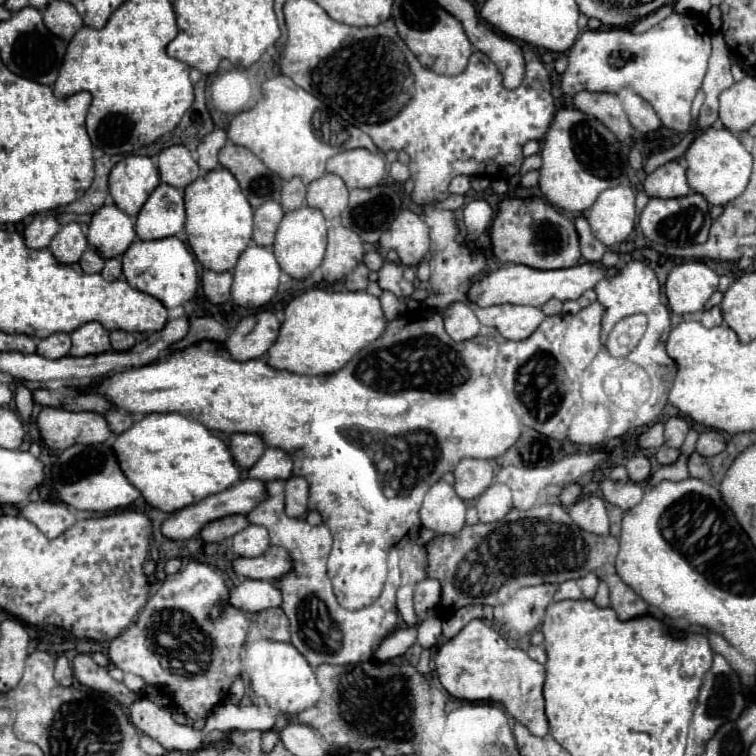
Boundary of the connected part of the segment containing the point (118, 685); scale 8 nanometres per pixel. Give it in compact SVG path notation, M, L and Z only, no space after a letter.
M78 655L78 657L74 657L72 667L74 667L74 677L82 685L86 685L90 689L96 689L96 691L104 691L104 693L112 695L116 701L120 701L122 705L132 705L140 697L138 693L130 691L122 681L112 679L104 667L96 665L92 661L90 655Z

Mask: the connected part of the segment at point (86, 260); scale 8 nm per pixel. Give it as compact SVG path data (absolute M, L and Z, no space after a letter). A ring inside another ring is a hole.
M86 249L80 259L80 267L84 273L100 273L104 267L104 259L94 249Z

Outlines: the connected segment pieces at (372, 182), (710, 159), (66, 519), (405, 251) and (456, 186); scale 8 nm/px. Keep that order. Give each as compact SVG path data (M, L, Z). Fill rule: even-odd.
M350 149L328 159L326 169L342 177L348 189L368 189L376 187L382 181L386 173L386 161L382 155L368 149Z
M710 127L704 133L700 133L686 151L686 161L688 161L686 175L690 189L700 193L710 205L724 207L738 195L742 195L744 189L748 187L752 171L752 155L744 149L738 135L728 129Z
M58 501L26 503L20 509L20 515L34 523L50 539L62 535L74 523L74 515Z
M402 211L382 233L378 243L384 251L394 249L400 255L402 265L416 267L430 249L428 225L414 211Z
M466 175L454 177L452 183L450 183L450 191L452 193L458 193L458 195L466 195L470 191L470 179Z

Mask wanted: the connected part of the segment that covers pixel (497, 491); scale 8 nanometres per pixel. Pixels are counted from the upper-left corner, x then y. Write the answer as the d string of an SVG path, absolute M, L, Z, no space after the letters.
M492 483L476 501L478 517L482 523L500 521L512 509L512 493L504 483Z

